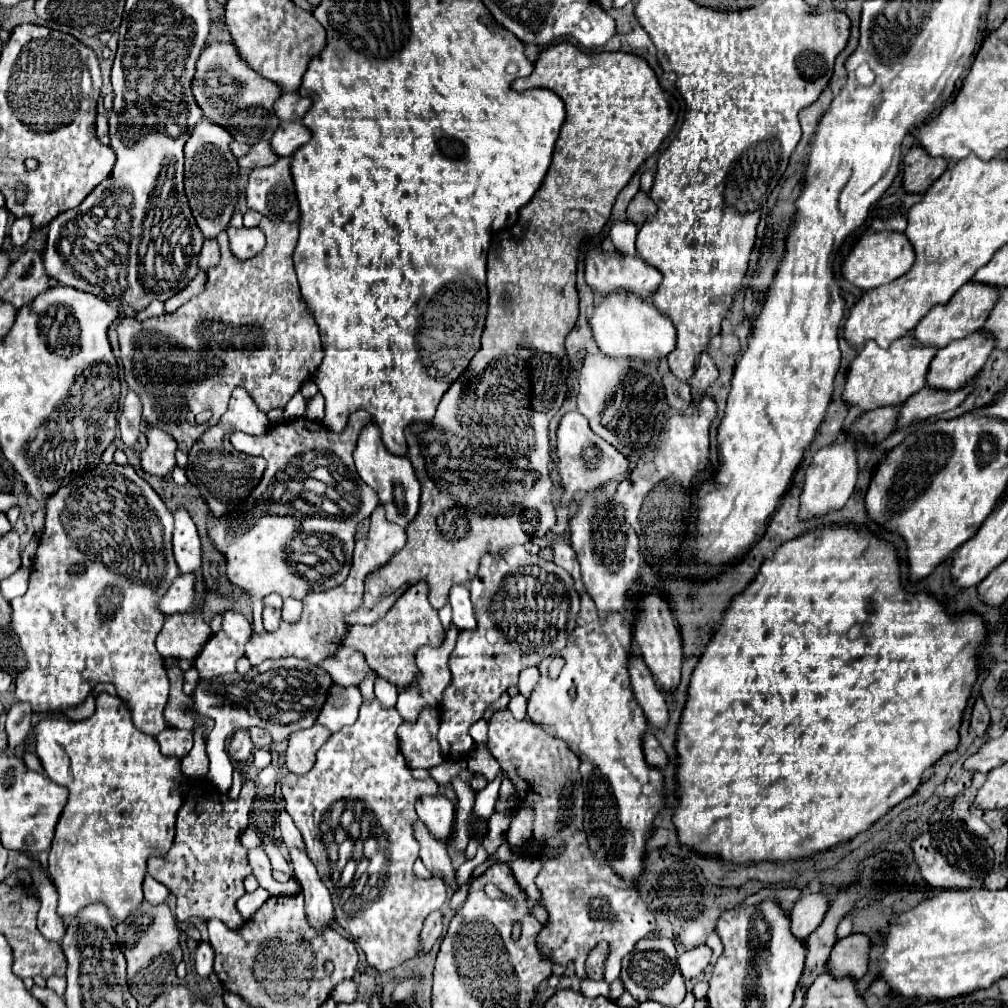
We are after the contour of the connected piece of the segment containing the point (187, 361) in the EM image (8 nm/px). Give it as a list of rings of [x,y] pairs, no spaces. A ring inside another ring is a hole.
[[[264,217],[258,227],[266,235],[266,247],[256,257],[248,261],[232,257],[224,231],[216,237],[220,263],[206,271],[206,287],[200,295],[192,297],[172,315],[158,315],[146,321],[136,321],[134,317],[124,315],[116,327],[124,379],[142,399],[144,421],[164,429],[176,439],[176,461],[180,467],[186,467],[192,443],[222,417],[234,387],[244,387],[264,413],[270,409],[282,409],[292,395],[300,391],[300,385],[316,373],[322,361],[318,325],[312,321],[300,299],[300,287],[292,263],[292,253],[298,241],[298,223],[272,223]],[[206,409],[212,411],[212,419],[204,425],[194,425],[194,417]]]

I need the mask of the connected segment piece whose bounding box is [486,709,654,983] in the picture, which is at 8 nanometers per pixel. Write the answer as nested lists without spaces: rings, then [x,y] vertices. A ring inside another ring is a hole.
[[[510,709],[496,711],[488,721],[488,751],[492,757],[500,763],[504,775],[514,785],[514,797],[518,799],[518,809],[532,807],[534,811],[534,823],[532,823],[532,841],[540,845],[536,851],[538,857],[544,859],[544,865],[536,877],[536,887],[542,893],[542,905],[548,911],[548,923],[542,927],[542,933],[536,937],[536,945],[540,949],[540,955],[552,961],[552,965],[566,967],[568,963],[574,963],[576,977],[588,979],[586,971],[586,959],[590,951],[606,941],[608,943],[608,957],[604,961],[604,981],[612,983],[620,975],[620,961],[624,955],[628,955],[634,949],[634,943],[638,939],[648,937],[654,931],[654,915],[642,901],[640,893],[628,885],[622,877],[616,877],[608,865],[600,865],[596,857],[592,857],[592,851],[588,849],[586,833],[584,833],[584,791],[582,791],[582,779],[578,773],[578,757],[560,741],[558,737],[552,737],[544,727],[532,723],[530,719],[514,719]],[[562,845],[564,851],[556,857],[548,859],[548,847]]]

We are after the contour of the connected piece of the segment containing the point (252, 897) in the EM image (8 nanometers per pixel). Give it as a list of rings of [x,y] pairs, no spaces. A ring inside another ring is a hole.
[[[258,887],[254,893],[246,893],[240,901],[236,901],[238,913],[240,913],[244,919],[252,917],[252,915],[262,907],[262,903],[264,903],[268,897],[270,897],[268,891],[262,889],[262,887]]]

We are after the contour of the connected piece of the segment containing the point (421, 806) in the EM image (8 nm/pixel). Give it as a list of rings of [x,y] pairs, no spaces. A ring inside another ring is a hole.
[[[436,793],[436,797],[420,797],[420,801],[416,801],[416,813],[436,839],[448,843],[452,835],[454,803],[446,795]]]

